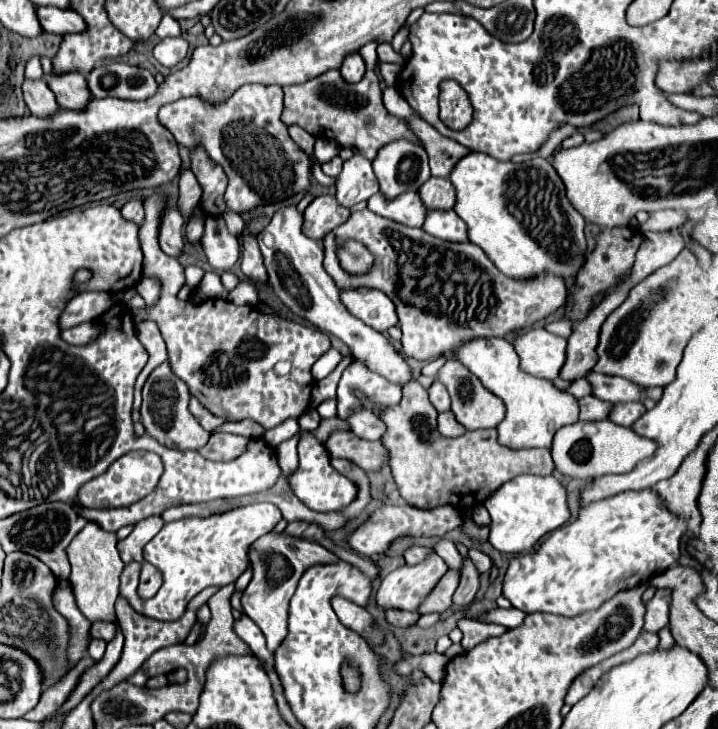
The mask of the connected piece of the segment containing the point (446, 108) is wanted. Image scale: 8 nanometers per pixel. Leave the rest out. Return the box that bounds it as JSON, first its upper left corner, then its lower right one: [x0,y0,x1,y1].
[440,82,472,130]

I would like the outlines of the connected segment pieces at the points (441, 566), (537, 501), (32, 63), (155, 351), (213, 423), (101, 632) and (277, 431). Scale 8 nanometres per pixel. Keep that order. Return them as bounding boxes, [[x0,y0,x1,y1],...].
[[376,552,446,610],[484,476,570,554],[26,56,44,78],[134,322,166,410],[190,398,226,432],[90,622,116,642],[264,418,300,448]]

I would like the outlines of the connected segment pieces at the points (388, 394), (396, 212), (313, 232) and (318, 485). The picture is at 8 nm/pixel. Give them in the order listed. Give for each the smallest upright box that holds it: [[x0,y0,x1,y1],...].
[[338,358,402,418],[368,192,426,228],[304,196,350,240],[290,431,356,512]]

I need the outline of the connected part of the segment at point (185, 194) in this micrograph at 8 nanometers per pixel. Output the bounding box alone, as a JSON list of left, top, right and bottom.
[178,170,202,218]

